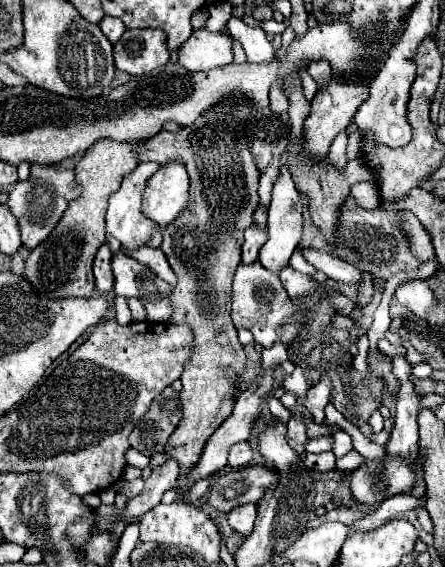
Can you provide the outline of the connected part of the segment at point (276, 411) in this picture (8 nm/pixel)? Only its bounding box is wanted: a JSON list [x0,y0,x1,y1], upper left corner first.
[265,397,292,424]

